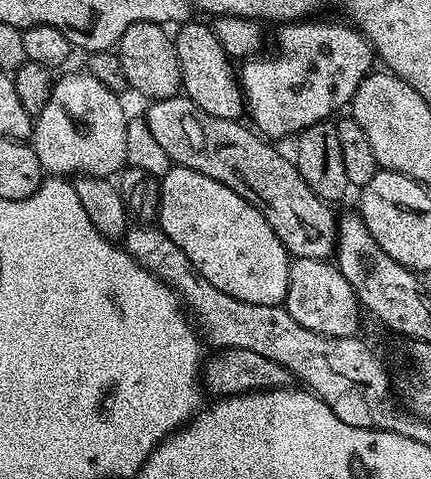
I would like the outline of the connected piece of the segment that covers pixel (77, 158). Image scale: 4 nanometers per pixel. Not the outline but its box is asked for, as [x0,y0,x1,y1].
[32,70,128,178]

